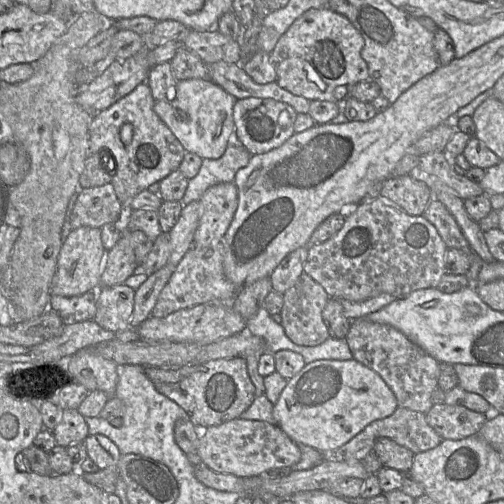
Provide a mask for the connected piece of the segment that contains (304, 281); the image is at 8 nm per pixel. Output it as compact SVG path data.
M305 272L283 294L280 312L286 336L300 346L317 346L330 337L322 317L322 311L330 297L324 288Z

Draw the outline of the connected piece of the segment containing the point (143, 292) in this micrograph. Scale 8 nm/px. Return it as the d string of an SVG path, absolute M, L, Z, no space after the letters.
M164 266L153 274L135 291L130 327L137 328L151 317L158 296L169 281L174 269Z

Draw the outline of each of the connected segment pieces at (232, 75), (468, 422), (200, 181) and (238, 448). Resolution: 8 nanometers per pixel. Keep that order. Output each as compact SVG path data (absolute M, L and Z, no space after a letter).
M218 61L208 64L209 79L221 86L237 99L258 97L272 98L292 106L297 113L308 113L310 101L295 95L274 81L266 84L256 83L240 63Z
M434 404L426 413L428 424L442 440L461 440L477 435L486 422L484 413L478 413L464 405Z
M233 138L218 159L203 158L199 172L189 179L182 205L199 200L203 193L211 186L221 182L234 182L239 169L245 167L252 154L236 138Z
M236 418L200 431L196 450L201 464L217 473L238 477L259 476L281 467L293 467L301 459L299 445L276 424Z

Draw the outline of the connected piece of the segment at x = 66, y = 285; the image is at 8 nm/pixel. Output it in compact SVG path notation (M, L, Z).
M80 227L70 232L63 241L56 266L56 273L52 279L50 294L74 297L88 291L98 290L100 277L104 269L106 253L101 241L101 228Z

